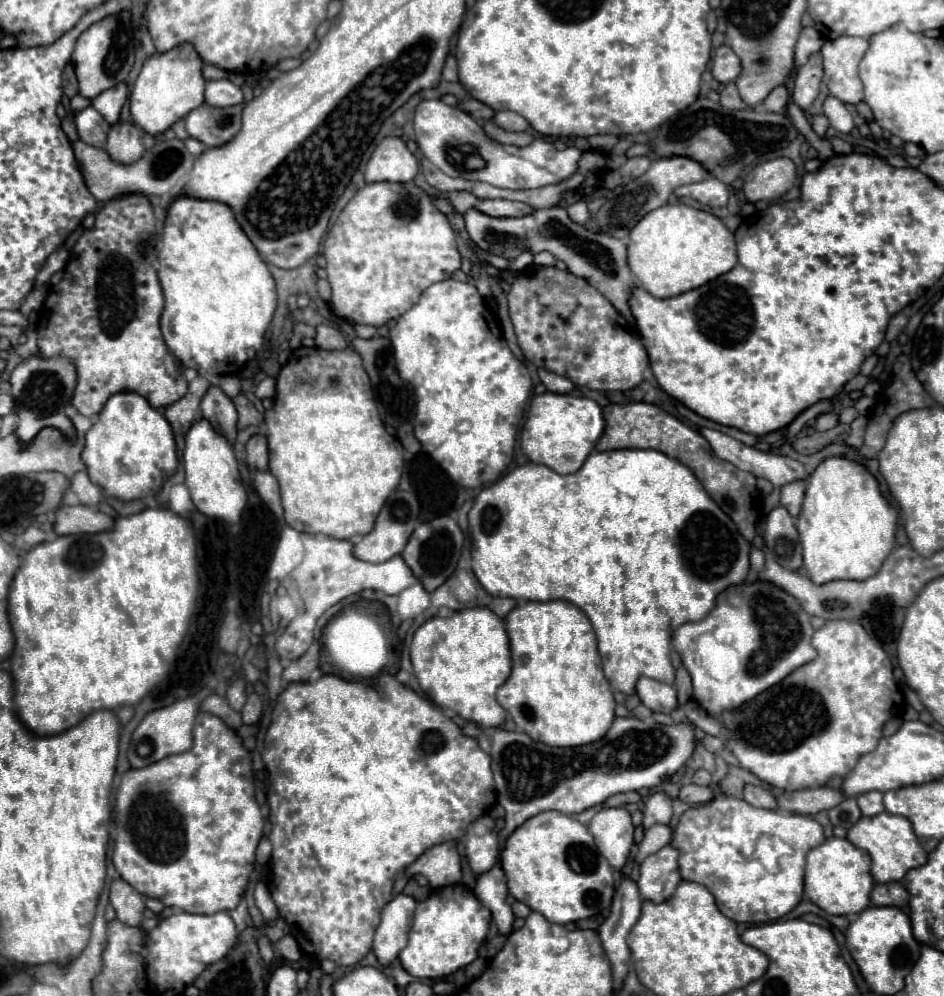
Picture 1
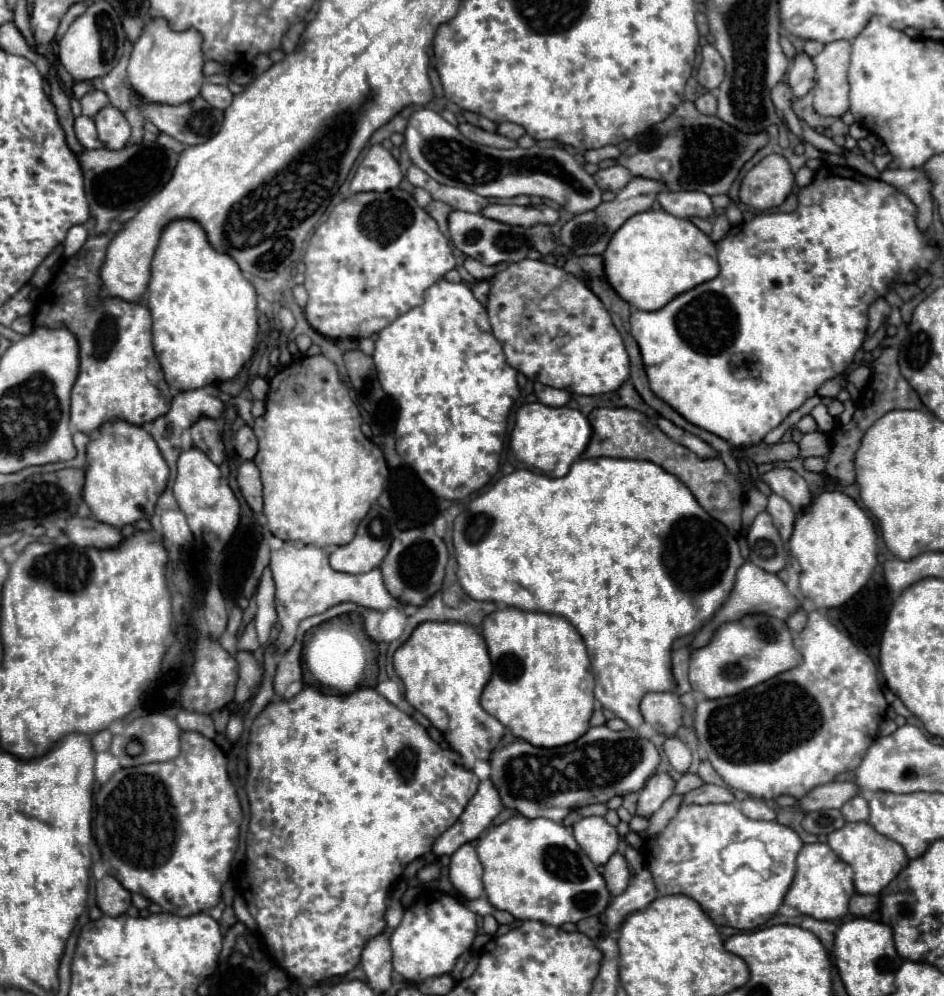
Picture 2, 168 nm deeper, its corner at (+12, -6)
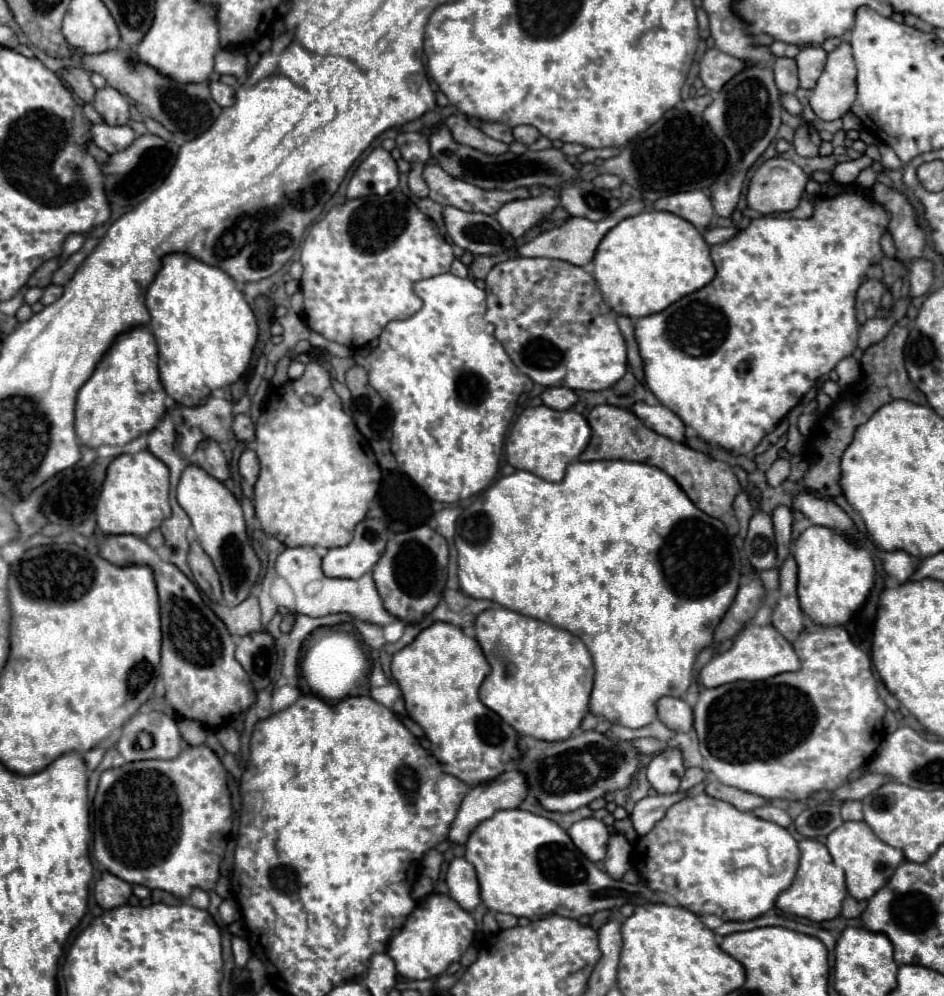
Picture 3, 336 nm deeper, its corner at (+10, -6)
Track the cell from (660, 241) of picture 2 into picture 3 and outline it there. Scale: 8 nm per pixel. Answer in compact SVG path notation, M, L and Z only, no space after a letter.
M641 212L621 220L599 244L593 274L605 302L631 318L643 318L703 288L715 278L715 264L703 236L671 212Z

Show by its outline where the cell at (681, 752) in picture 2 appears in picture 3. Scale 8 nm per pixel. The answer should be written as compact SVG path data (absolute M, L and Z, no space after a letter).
M639 738L633 742L635 748L639 748L641 754L653 754L653 752L661 752L663 750L663 744L655 738Z

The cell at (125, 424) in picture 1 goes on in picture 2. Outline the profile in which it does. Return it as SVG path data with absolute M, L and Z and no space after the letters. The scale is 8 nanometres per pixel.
M121 420L103 424L99 436L101 438L93 436L87 446L89 466L85 474L83 500L99 522L115 528L135 524L143 518L149 520L169 478L169 466L165 464L155 440L141 426Z

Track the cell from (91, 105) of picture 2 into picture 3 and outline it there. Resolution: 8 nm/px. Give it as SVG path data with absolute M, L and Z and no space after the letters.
M67 68L67 70L63 70L63 76L65 76L65 80L73 86L75 94L77 94L83 102L91 102L91 100L93 100L95 88L93 88L93 84L89 82L89 74L87 74L87 72L83 72L83 70L79 70L79 68Z

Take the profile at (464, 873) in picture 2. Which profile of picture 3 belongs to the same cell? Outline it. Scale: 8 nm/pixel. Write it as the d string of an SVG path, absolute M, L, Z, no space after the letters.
M463 856L455 858L449 864L445 880L447 880L447 886L449 886L451 898L461 908L467 908L467 912L473 912L481 904L481 890L479 890L475 866L469 864Z

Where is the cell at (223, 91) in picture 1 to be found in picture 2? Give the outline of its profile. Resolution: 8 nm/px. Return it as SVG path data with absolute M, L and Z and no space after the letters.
M209 82L203 84L201 96L203 96L213 108L219 108L219 110L225 110L225 108L231 104L231 100L233 100L233 94L227 90L227 86L209 84Z

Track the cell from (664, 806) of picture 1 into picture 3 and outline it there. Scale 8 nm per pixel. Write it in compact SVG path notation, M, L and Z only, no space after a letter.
M667 748L659 756L655 756L647 766L647 780L659 796L667 796L679 790L683 772L685 768L681 752L675 748Z

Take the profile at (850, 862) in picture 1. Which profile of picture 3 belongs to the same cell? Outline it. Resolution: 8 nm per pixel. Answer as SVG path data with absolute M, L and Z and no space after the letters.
M803 838L799 842L799 850L801 850L801 860L799 860L799 870L797 870L795 882L791 884L789 890L785 890L777 898L777 908L781 908L783 912L801 916L801 918L809 918L813 922L825 922L825 920L837 918L841 912L841 904L847 896L843 870L839 870L833 864L827 846L817 840Z

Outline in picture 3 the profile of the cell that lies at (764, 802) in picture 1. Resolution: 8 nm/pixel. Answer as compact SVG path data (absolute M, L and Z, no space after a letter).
M765 804L765 806L755 808L755 810L753 810L753 814L755 814L755 816L759 816L759 818L763 818L763 820L775 822L775 824L779 824L779 826L783 826L783 828L787 828L787 826L791 824L789 814L787 814L785 810L781 810L781 808L771 806L771 804Z

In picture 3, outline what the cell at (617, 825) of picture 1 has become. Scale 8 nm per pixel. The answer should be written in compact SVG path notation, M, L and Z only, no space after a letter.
M585 818L575 822L569 830L569 836L573 844L591 860L599 862L607 854L607 842L609 842L609 828L605 826L603 820L595 818Z

